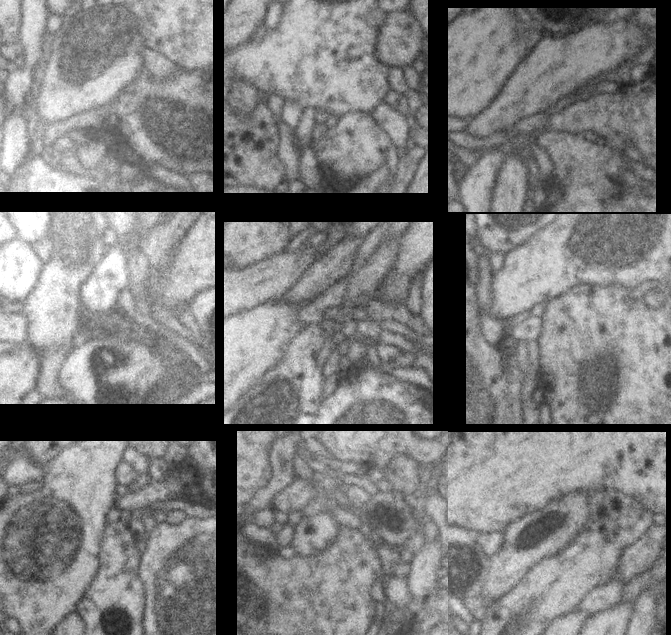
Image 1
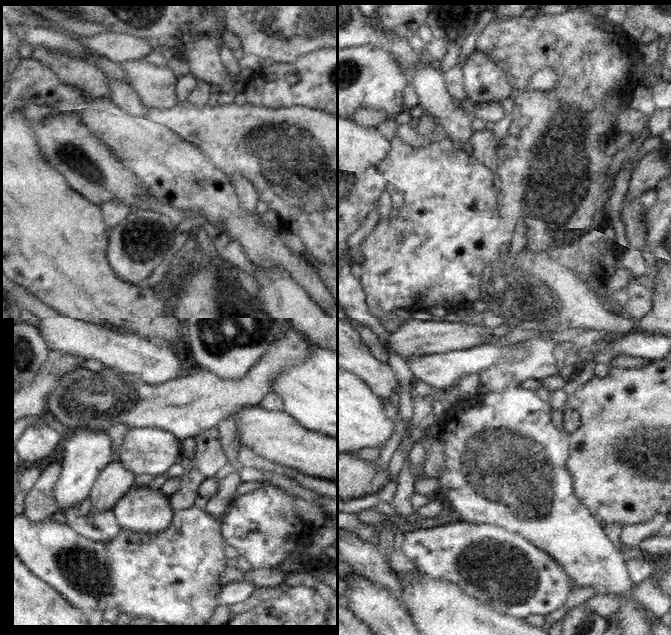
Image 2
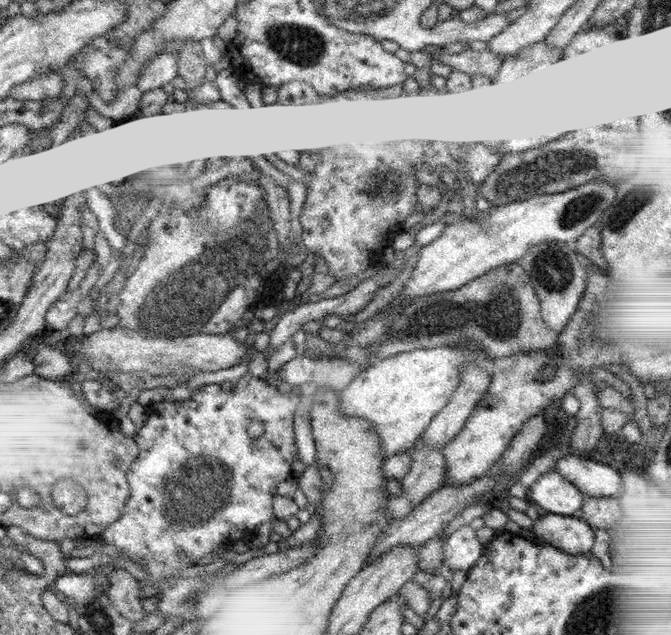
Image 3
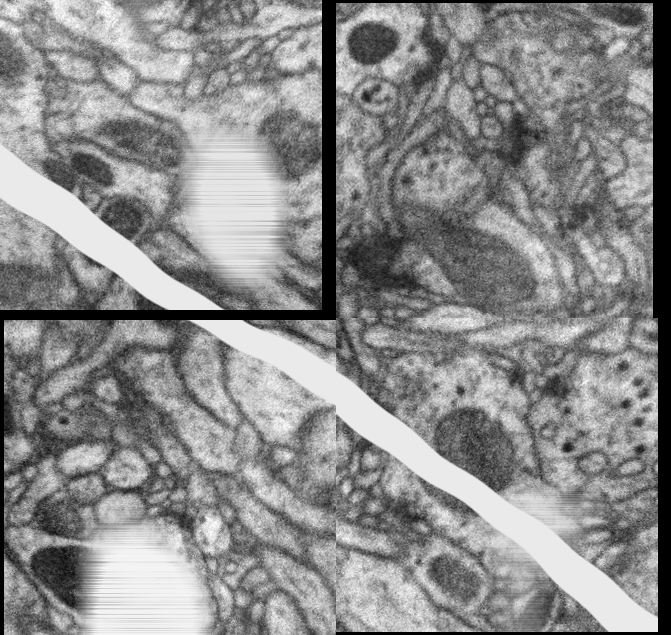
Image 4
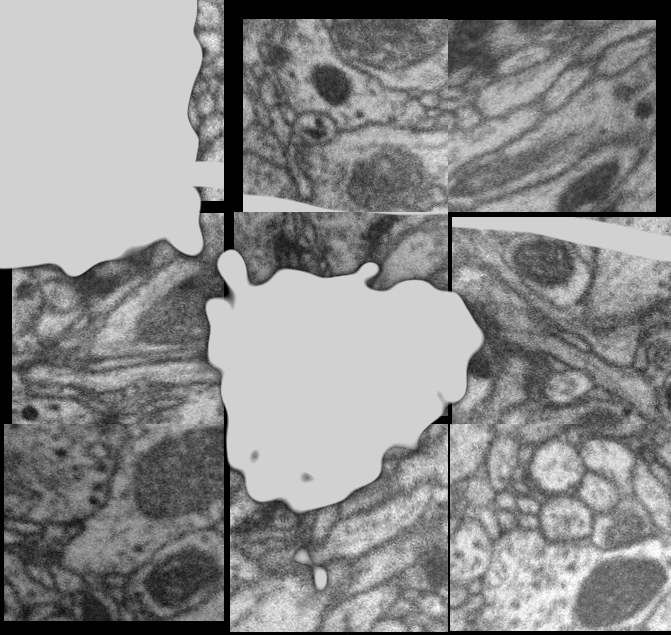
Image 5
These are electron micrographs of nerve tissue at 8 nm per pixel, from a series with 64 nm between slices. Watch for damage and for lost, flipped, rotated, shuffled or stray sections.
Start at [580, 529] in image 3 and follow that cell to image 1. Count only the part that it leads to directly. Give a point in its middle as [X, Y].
[399, 40]

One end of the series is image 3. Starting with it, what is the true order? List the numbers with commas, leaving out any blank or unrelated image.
3, 4, 5, 1, 2

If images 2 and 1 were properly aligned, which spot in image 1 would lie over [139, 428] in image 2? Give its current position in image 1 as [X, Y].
[39, 266]

